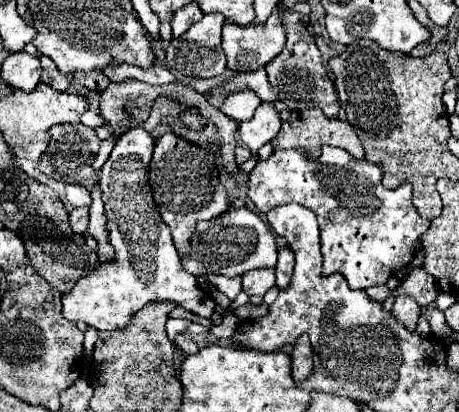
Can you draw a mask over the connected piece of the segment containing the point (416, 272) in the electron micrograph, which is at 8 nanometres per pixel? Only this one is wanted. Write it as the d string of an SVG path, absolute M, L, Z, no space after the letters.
M408 266L408 274L400 288L396 288L392 294L408 294L412 296L420 306L428 306L436 300L440 290L436 288L436 280L424 272L424 266Z

